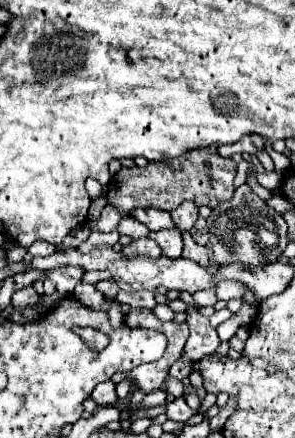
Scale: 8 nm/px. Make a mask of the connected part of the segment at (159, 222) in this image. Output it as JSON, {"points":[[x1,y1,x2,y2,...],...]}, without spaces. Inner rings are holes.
{"points":[[145,208,145,210,135,210,133,214,135,220,143,222,149,230,169,230,169,228,177,228,171,214,163,212,163,210,155,210,155,208]]}

